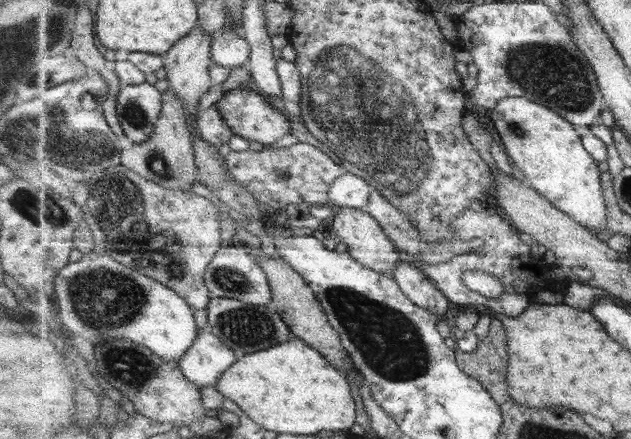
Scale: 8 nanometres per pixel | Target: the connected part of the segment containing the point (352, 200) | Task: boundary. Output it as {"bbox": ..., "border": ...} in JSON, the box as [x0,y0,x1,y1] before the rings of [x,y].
{"bbox":[328,172,373,211],"border":[[[346,172],[330,185],[328,206],[338,205],[366,211],[372,191],[373,188],[363,177]]]}

